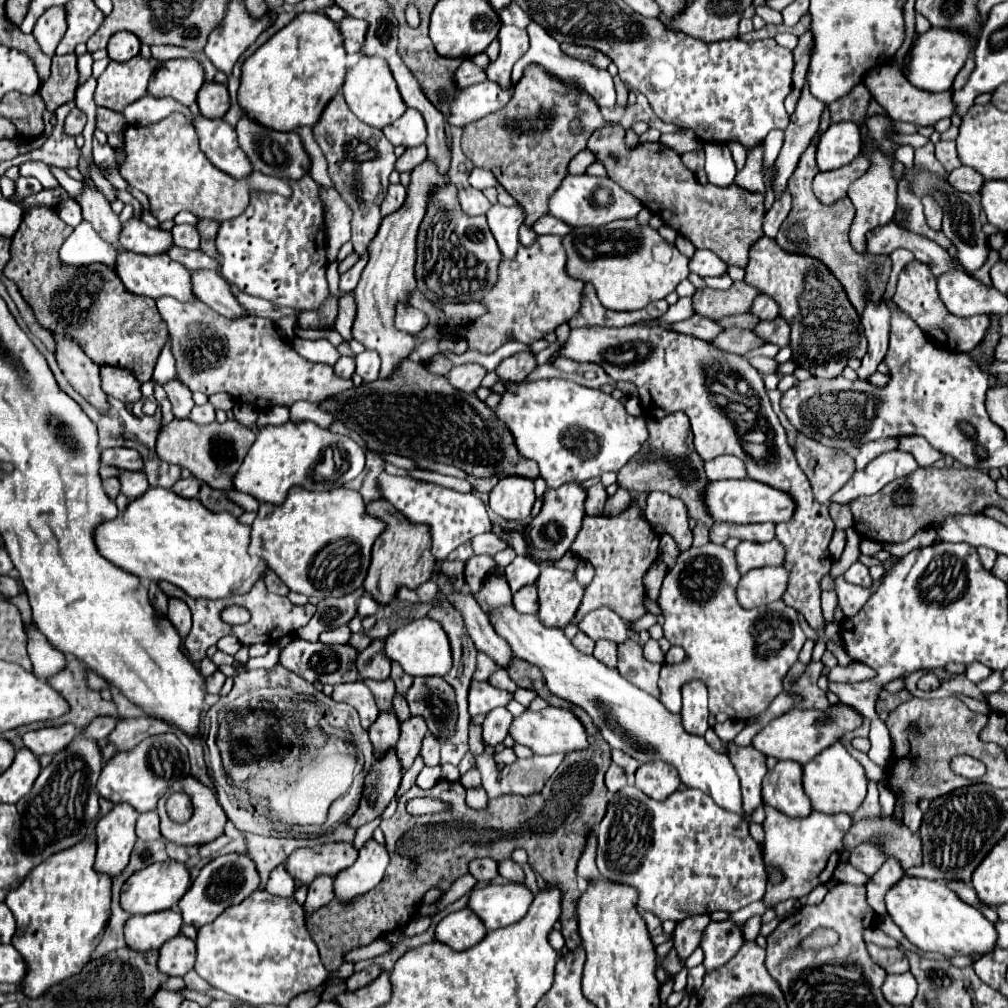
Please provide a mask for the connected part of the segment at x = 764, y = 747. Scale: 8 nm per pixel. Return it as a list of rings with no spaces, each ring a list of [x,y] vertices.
[[[832,705],[832,709],[826,709],[826,713],[818,709],[790,709],[788,713],[772,719],[768,725],[764,725],[752,739],[752,747],[758,749],[766,757],[774,759],[790,759],[800,765],[806,765],[816,753],[836,743],[846,731],[856,729],[862,725],[862,717],[854,713],[854,709],[846,709],[846,705]]]

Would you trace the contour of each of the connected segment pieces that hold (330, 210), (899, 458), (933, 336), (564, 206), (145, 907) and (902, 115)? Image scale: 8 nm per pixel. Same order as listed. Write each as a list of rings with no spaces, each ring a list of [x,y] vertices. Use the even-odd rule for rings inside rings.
[[[322,189],[320,199],[324,201],[326,209],[326,257],[328,263],[336,261],[340,247],[350,241],[350,221],[352,209],[350,205],[338,195],[336,189]]]
[[[898,449],[882,453],[874,461],[870,461],[870,465],[866,465],[862,471],[856,471],[850,481],[830,497],[830,501],[846,505],[862,495],[874,495],[888,481],[906,477],[906,473],[912,473],[914,469],[918,469],[918,463],[912,453]]]
[[[912,261],[908,263],[900,277],[898,277],[898,287],[896,293],[892,297],[892,303],[904,311],[906,315],[910,315],[914,319],[914,323],[924,331],[924,335],[928,337],[930,343],[942,347],[942,349],[950,349],[950,351],[958,351],[958,353],[970,353],[986,335],[988,327],[990,327],[990,319],[988,315],[976,315],[976,317],[954,317],[940,301],[938,291],[936,291],[936,279],[930,273],[930,269],[926,265],[922,265],[920,261]]]
[[[568,175],[566,181],[556,189],[550,199],[550,215],[562,219],[570,227],[602,227],[616,219],[636,217],[642,209],[642,203],[614,183],[610,177],[592,177],[592,175]]]
[[[162,861],[162,863],[154,863],[148,865],[146,869],[134,873],[126,885],[122,887],[122,907],[130,913],[130,915],[148,915],[148,913],[156,913],[156,911],[164,911],[164,909],[172,909],[182,897],[184,893],[190,889],[190,873],[188,867],[184,863],[178,861]]]
[[[882,65],[870,69],[862,83],[870,89],[872,99],[882,105],[886,115],[896,121],[908,121],[914,125],[936,125],[940,119],[954,115],[954,105],[950,105],[950,91],[926,93],[922,89],[914,89],[914,85],[910,85],[910,81],[902,75],[902,69],[896,65]]]

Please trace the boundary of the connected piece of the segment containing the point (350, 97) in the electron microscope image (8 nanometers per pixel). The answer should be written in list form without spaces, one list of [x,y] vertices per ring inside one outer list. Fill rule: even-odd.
[[[360,57],[360,61],[348,69],[342,91],[350,111],[354,111],[358,119],[362,119],[364,123],[376,129],[384,129],[386,125],[402,117],[404,111],[408,109],[398,93],[398,87],[390,69],[386,69],[386,61],[378,61],[378,57]]]

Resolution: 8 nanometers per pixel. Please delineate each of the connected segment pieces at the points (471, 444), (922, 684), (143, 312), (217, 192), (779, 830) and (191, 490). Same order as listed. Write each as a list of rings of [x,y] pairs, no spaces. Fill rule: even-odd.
[[[402,361],[402,369],[396,373],[396,377],[380,381],[380,385],[354,387],[342,395],[326,399],[324,403],[320,403],[320,407],[330,411],[346,427],[360,433],[362,439],[366,441],[366,447],[374,453],[390,451],[390,453],[398,453],[404,457],[410,457],[410,455],[428,457],[428,459],[438,461],[438,463],[456,465],[474,477],[498,477],[498,479],[502,479],[502,477],[518,475],[518,477],[526,477],[532,481],[540,477],[538,465],[534,465],[534,461],[526,461],[518,453],[518,449],[512,441],[514,439],[512,433],[506,429],[506,425],[498,417],[494,417],[492,409],[484,401],[480,401],[476,395],[468,395],[468,393],[454,389],[446,381],[446,377],[430,373],[424,367],[424,363]]]
[[[924,673],[924,677],[920,677],[920,681],[918,681],[918,689],[922,689],[922,691],[932,691],[938,687],[940,687],[940,681],[934,673]]]
[[[34,207],[30,213],[24,215],[20,229],[12,237],[12,259],[4,267],[4,277],[16,283],[18,291],[26,299],[26,303],[32,307],[36,321],[50,333],[64,335],[70,341],[74,341],[96,365],[110,365],[110,367],[124,367],[134,373],[134,377],[140,383],[150,381],[154,365],[158,361],[158,355],[168,339],[166,323],[158,317],[156,303],[150,297],[132,295],[126,289],[122,289],[122,281],[104,263],[94,263],[94,275],[84,275],[76,267],[64,265],[58,257],[60,245],[72,233],[73,228],[58,219],[54,207]]]
[[[172,113],[170,117],[146,127],[130,125],[124,131],[124,139],[128,159],[124,167],[120,167],[120,175],[128,185],[148,197],[150,211],[160,223],[174,219],[180,211],[190,211],[198,219],[234,219],[246,209],[252,189],[278,193],[282,197],[292,195],[292,189],[286,181],[266,177],[258,171],[254,171],[246,181],[234,181],[232,177],[226,177],[226,173],[218,173],[218,169],[214,169],[200,151],[194,127],[180,113]]]
[[[766,809],[766,841],[764,841],[764,863],[766,867],[774,867],[782,873],[780,883],[766,883],[766,893],[762,901],[766,907],[774,907],[786,899],[802,899],[814,887],[824,885],[832,879],[832,873],[840,861],[842,853],[842,833],[850,829],[850,815],[824,815],[824,813],[810,813],[806,819],[792,819],[776,809]]]
[[[190,477],[190,479],[180,479],[178,483],[174,483],[172,491],[176,495],[182,495],[182,497],[196,497],[198,491],[200,491],[200,481],[196,477]]]

